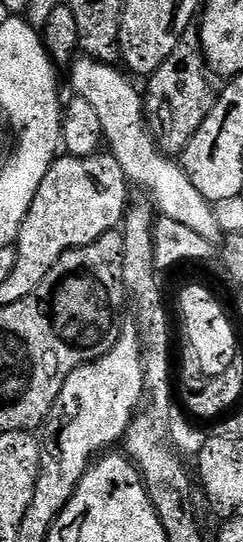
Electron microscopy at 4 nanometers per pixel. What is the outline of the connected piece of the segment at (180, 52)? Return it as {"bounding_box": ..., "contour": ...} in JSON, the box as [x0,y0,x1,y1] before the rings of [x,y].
{"bounding_box":[143,29,217,156],"contour":[[[190,29],[174,45],[174,53],[158,65],[153,75],[147,76],[148,88],[143,88],[144,114],[148,117],[148,128],[160,150],[169,156],[179,156],[186,145],[198,133],[202,121],[210,117],[210,109],[216,104],[217,88],[212,88],[213,76],[210,74],[208,58],[200,43],[199,30]]]}

